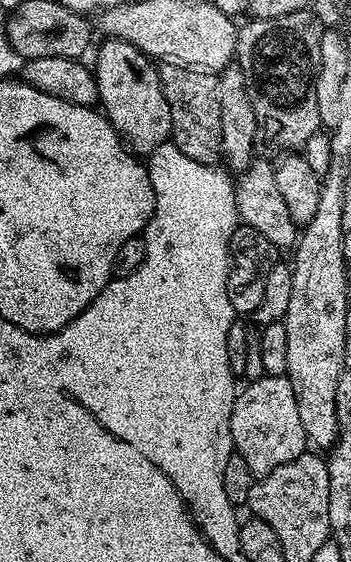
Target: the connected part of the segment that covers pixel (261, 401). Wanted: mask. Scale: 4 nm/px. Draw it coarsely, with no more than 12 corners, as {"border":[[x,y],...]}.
{"border":[[283,374],[247,383],[230,436],[253,476],[309,445]]}

